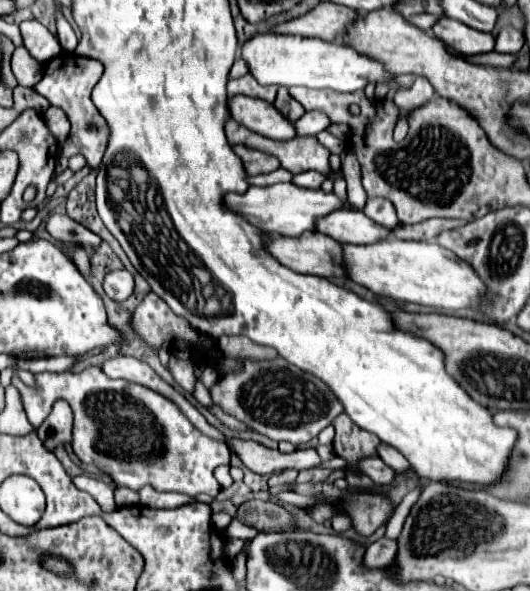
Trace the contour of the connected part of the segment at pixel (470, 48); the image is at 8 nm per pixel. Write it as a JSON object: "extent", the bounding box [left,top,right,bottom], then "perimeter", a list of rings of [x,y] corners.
{"extent":[433,17,495,55],"perimeter":[[[443,17],[433,27],[433,33],[445,45],[451,45],[457,53],[463,53],[463,55],[479,55],[479,53],[489,53],[495,49],[495,37],[491,33],[475,31],[449,17]]]}

